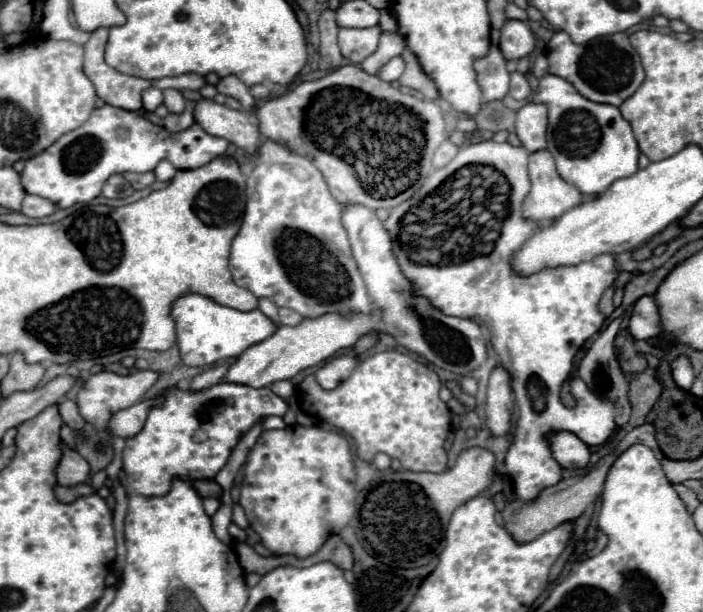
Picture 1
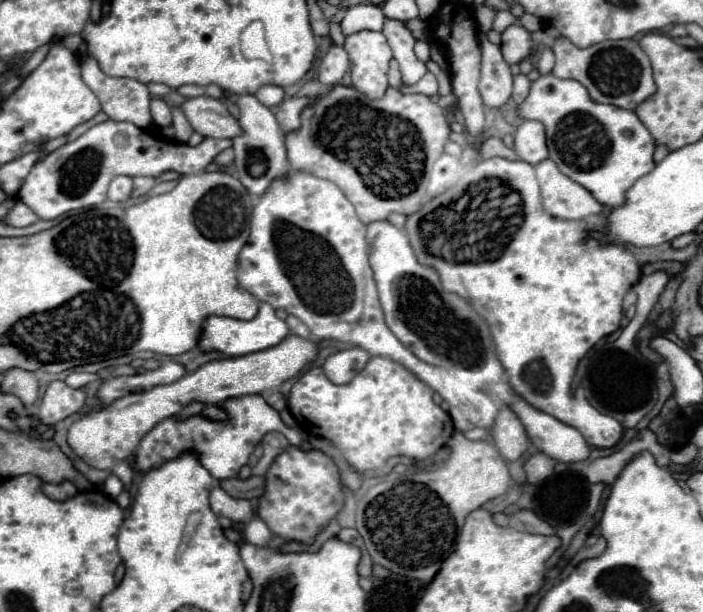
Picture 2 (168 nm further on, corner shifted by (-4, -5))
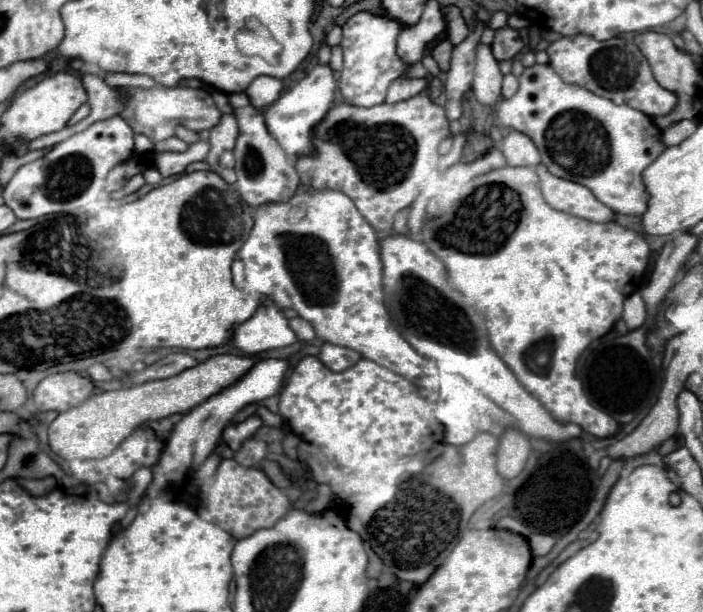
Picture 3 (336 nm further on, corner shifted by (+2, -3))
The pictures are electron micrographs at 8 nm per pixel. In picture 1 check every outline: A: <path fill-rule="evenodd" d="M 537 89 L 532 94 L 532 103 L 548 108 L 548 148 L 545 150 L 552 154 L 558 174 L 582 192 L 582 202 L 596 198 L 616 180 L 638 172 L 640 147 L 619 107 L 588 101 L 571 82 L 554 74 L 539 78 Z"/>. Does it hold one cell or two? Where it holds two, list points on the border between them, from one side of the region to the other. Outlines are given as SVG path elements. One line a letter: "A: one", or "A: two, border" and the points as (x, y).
A: one

